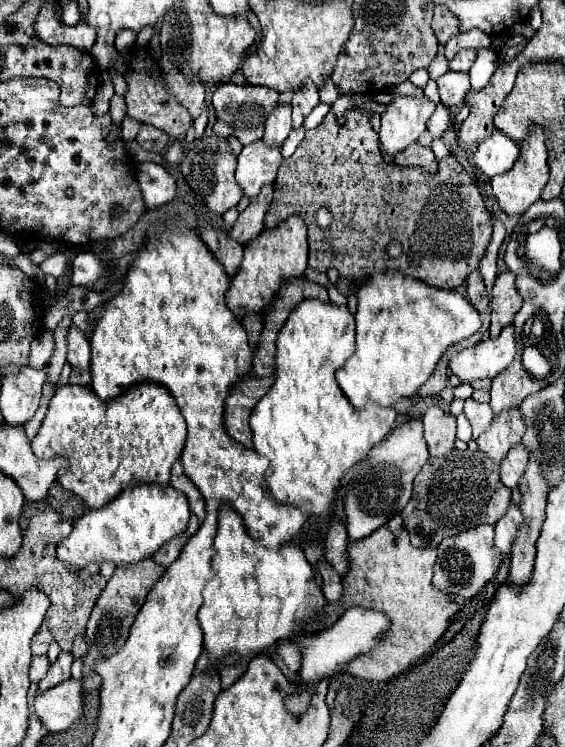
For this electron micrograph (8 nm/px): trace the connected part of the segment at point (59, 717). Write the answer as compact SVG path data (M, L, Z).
M68 679L48 691L36 693L34 715L46 731L66 731L82 715L82 683Z

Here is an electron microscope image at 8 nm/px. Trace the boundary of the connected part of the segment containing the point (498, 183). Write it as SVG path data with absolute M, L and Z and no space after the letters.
M536 125L530 127L528 137L520 143L520 157L516 159L514 167L502 175L490 179L498 205L508 215L522 215L534 201L540 199L542 187L548 183L548 163L546 163L546 147L544 147L544 133Z

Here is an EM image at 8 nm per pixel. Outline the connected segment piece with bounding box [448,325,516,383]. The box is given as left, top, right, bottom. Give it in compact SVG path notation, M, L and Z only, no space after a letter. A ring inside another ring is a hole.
M508 325L496 339L486 339L470 349L452 353L448 367L458 379L462 379L464 383L472 383L474 379L496 377L512 363L514 355L514 327Z

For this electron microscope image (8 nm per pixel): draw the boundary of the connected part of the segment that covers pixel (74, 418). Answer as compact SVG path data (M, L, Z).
M142 381L128 387L122 395L110 401L98 399L90 387L84 385L64 385L56 389L42 427L32 439L32 451L40 459L50 459L62 455L68 459L68 469L62 469L58 479L64 489L76 493L88 507L102 507L114 499L126 487L136 483L160 483L170 481L170 467L180 455L186 441L186 421L170 395L170 391L158 383Z

